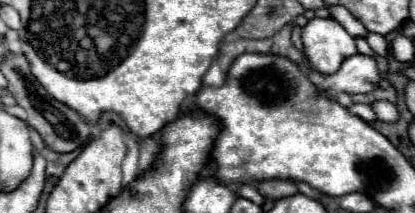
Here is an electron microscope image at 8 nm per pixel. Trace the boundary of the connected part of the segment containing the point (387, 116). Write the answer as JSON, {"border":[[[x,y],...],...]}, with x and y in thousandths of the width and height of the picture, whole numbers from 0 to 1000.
{"border":[[[899,474],[894,484],[894,512],[899,531],[908,540],[913,568],[933,568],[933,577],[952,577],[961,559],[961,521],[947,484],[937,474]]]}

